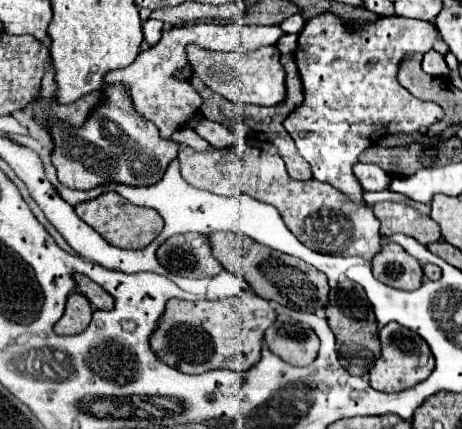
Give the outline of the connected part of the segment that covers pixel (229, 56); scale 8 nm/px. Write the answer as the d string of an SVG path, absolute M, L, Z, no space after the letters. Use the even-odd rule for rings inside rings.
M187 46L187 58L193 74L199 76L213 92L231 102L257 104L257 102L283 102L287 96L285 70L281 66L281 54L275 46L263 46L253 52L209 52L199 46Z

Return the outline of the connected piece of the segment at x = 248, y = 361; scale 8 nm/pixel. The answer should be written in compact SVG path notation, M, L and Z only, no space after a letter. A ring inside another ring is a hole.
M251 290L225 300L189 302L171 298L165 306L159 328L151 334L151 350L159 360L185 374L203 374L215 368L247 372L253 364L259 362L265 330L273 322L275 310L265 298L257 296Z

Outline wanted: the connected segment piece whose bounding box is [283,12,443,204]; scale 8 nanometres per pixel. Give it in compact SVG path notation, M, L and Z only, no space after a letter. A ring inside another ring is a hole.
M327 12L317 18L311 18L305 24L297 42L299 50L293 54L303 80L305 100L295 112L291 112L283 126L295 140L299 154L309 162L315 180L331 184L333 188L347 194L353 202L365 204L363 188L353 174L353 166L359 162L359 154L385 134L411 134L423 128L429 130L431 124L443 118L443 114L435 114L437 106L433 106L433 102L423 102L411 96L411 92L399 86L395 78L401 58L407 52L425 54L427 50L431 50L435 38L439 38L437 26L431 26L431 22L419 22L415 18L403 16L389 16L369 24L345 26L337 16Z

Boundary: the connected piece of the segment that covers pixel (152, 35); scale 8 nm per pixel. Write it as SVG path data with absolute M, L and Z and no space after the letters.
M149 18L145 22L145 26L143 26L143 36L145 36L147 44L155 44L157 42L157 30L159 30L159 20Z

